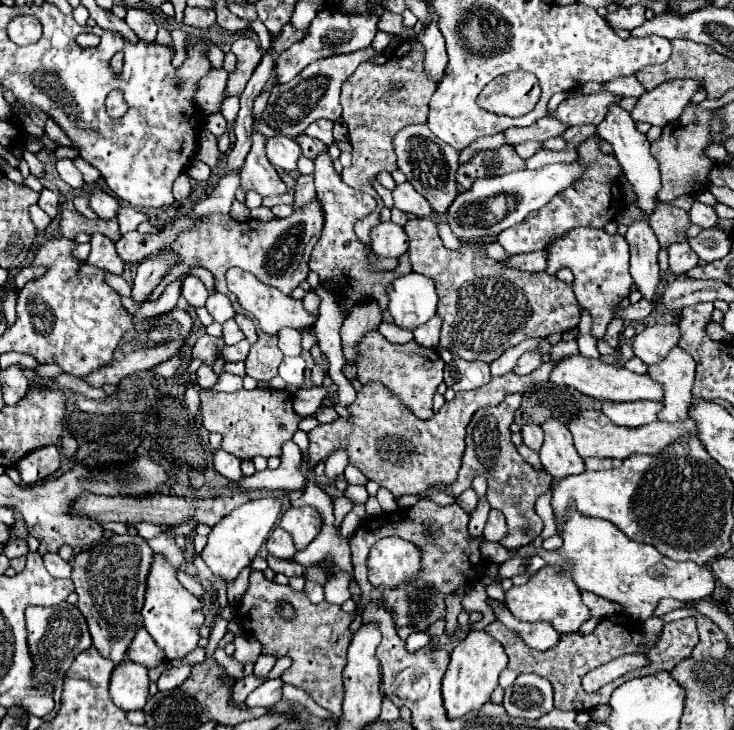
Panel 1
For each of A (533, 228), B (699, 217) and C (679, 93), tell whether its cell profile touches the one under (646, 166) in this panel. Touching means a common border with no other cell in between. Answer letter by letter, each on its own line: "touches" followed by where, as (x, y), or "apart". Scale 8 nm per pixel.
A: touches (619, 164)
B: apart
C: touches (632, 119)

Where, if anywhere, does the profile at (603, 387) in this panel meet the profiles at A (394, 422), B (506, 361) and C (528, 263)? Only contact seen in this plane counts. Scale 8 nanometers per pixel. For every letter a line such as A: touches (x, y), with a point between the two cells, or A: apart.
A: touches (559, 361)
B: apart
C: apart

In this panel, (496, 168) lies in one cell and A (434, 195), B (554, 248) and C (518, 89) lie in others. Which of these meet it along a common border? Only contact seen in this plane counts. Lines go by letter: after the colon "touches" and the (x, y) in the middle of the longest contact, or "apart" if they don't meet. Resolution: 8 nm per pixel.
A: touches (455, 177)
B: apart
C: apart

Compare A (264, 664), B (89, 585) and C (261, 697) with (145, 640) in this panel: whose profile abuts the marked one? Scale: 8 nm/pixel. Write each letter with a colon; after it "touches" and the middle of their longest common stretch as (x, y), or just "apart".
A: apart
B: touches (131, 643)
C: apart

